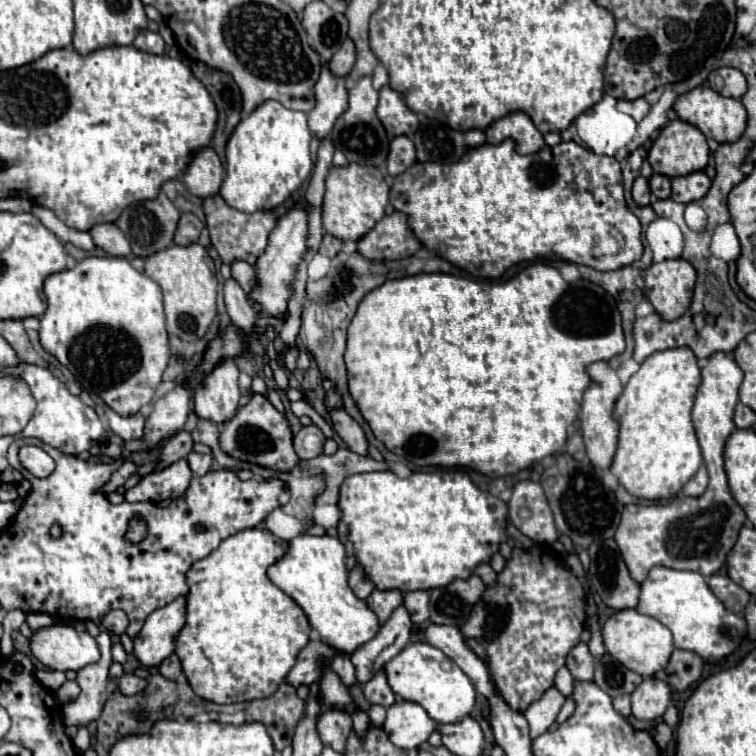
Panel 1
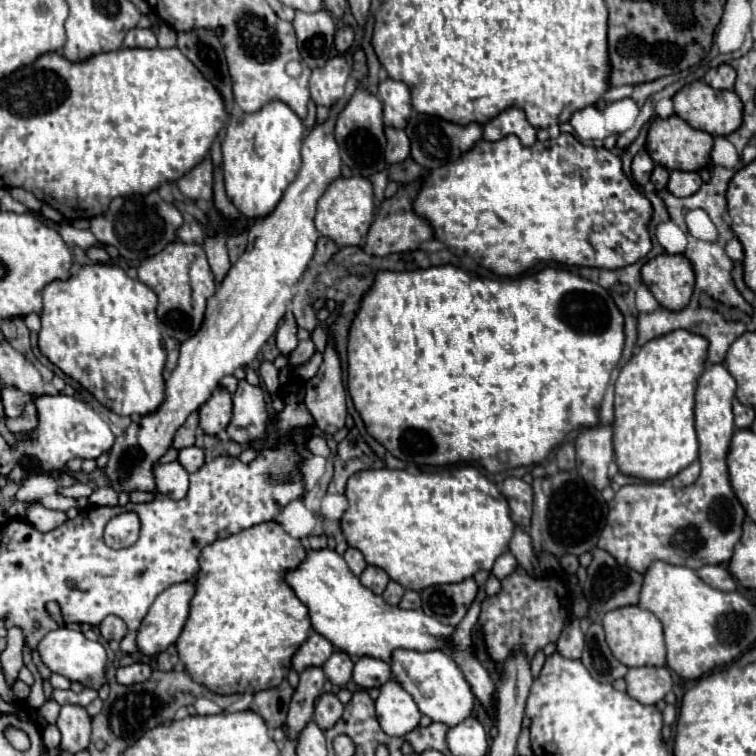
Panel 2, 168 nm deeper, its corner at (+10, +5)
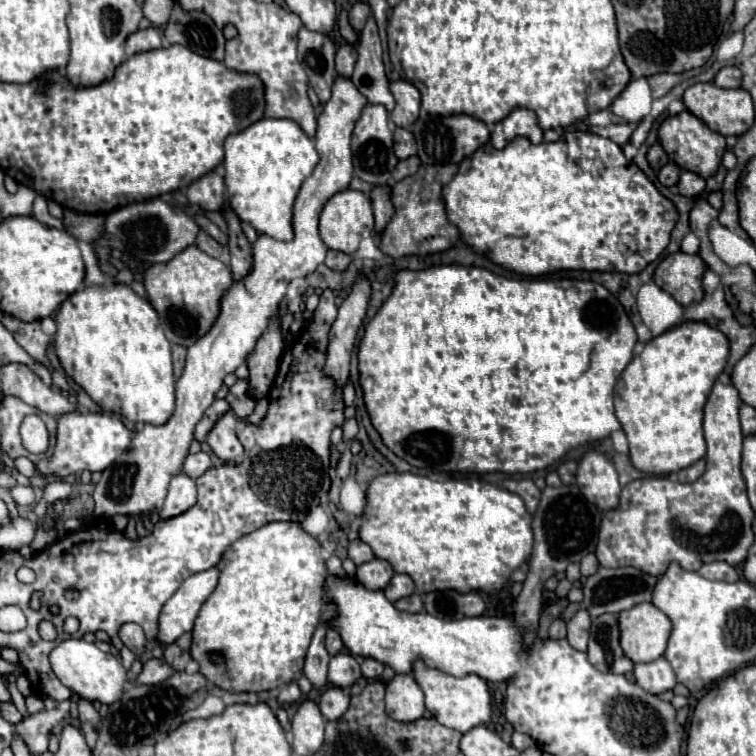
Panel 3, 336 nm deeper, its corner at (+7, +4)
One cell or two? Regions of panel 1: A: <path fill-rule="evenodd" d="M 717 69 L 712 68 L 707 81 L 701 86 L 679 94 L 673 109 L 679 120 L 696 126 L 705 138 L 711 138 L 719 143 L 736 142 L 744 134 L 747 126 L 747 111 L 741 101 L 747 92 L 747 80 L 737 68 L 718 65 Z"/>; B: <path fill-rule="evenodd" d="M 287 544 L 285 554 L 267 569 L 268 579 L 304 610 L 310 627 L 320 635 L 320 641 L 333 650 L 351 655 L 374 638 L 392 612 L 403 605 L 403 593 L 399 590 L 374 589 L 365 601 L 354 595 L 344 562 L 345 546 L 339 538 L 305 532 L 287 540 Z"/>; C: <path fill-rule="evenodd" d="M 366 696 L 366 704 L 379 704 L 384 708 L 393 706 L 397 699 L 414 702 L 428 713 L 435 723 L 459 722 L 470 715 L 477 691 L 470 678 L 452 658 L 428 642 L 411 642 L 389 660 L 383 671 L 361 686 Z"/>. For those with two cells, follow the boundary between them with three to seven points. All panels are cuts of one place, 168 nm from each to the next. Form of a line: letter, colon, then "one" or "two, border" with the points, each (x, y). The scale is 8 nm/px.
A: two, border (706, 82), (720, 94), (740, 99)
B: two, border (365, 600), (367, 607), (375, 615), (380, 626)
C: two, border (383, 670), (389, 688), (398, 697)

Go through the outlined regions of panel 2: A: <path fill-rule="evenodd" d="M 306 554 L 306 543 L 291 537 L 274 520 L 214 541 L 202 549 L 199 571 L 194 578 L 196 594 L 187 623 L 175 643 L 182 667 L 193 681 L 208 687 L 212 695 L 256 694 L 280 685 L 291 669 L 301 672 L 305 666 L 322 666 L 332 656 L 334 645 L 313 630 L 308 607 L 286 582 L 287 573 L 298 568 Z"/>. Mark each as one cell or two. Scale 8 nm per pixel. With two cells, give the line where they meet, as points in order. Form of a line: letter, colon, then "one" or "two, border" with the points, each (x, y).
A: two, border (313, 630), (291, 658), (293, 668)

